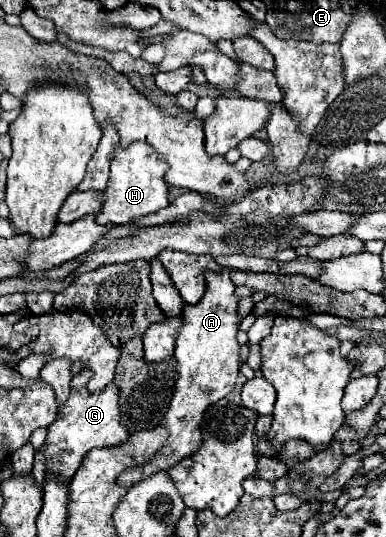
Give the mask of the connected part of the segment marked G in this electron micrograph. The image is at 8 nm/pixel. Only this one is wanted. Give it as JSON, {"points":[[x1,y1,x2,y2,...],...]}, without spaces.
{"points":[[81,370,71,380,71,394,67,402,61,406,57,420,47,426,47,438,43,444,43,456,45,456,45,476,57,478,59,482,69,482,69,478,77,472,81,466,85,454,93,448,115,448,129,440,127,430,119,422,119,396,117,388,109,384,101,394,89,394,87,382,91,374,89,370]]}

